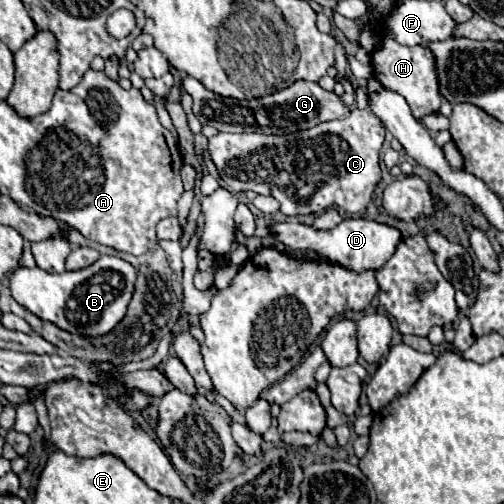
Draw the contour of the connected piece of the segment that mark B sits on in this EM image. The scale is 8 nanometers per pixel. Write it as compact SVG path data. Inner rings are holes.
M100 256L88 268L62 274L50 274L40 268L18 266L8 280L12 298L30 312L34 312L38 318L48 320L62 330L74 334L102 336L108 334L124 318L134 292L136 270L116 256Z

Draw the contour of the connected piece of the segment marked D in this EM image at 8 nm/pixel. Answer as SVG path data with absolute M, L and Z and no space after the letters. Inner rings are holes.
M342 220L336 228L332 230L318 230L310 224L302 224L302 222L278 222L278 224L270 224L268 226L270 234L282 242L284 246L292 248L292 250L312 250L324 258L328 258L330 262L338 262L340 266L354 270L354 272L366 272L366 270L378 270L382 268L382 264L386 264L386 260L394 254L398 242L402 240L402 234L386 224L378 224L374 220Z

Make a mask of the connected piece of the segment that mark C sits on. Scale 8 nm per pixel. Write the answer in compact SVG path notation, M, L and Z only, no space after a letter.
M366 108L352 110L348 118L322 122L310 130L286 136L218 132L208 138L208 152L230 192L258 192L258 182L268 184L270 194L282 204L282 212L298 216L324 212L330 206L346 212L364 212L382 176L378 164L382 144L382 120Z

